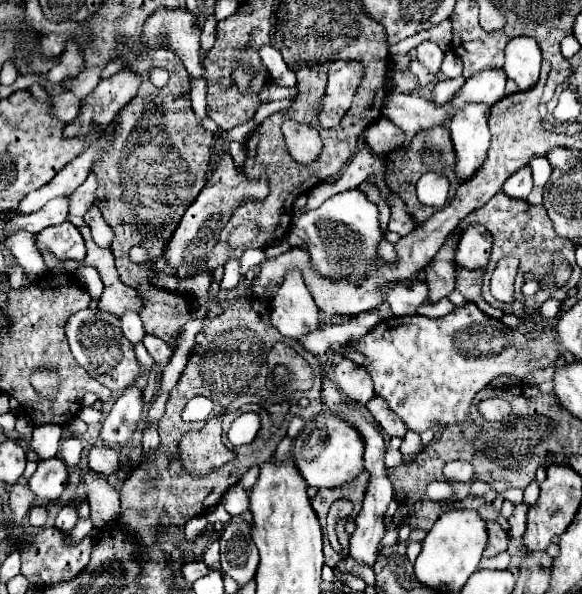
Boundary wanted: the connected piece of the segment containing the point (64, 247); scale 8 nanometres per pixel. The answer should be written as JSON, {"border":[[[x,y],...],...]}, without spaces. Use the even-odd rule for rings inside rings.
{"border":[[[70,221],[42,229],[38,235],[34,235],[34,243],[40,253],[50,251],[58,259],[84,259],[86,255],[84,239],[80,231],[70,225]]]}

